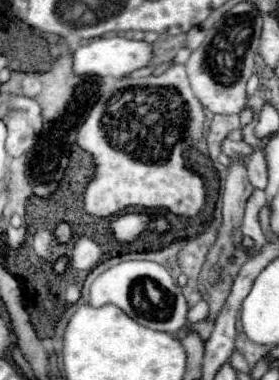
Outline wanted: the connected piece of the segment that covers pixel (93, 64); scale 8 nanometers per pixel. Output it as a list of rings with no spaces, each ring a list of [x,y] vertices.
[[[124,36],[94,38],[72,52],[74,72],[80,76],[124,78],[134,70],[148,66],[150,44],[128,40]]]

